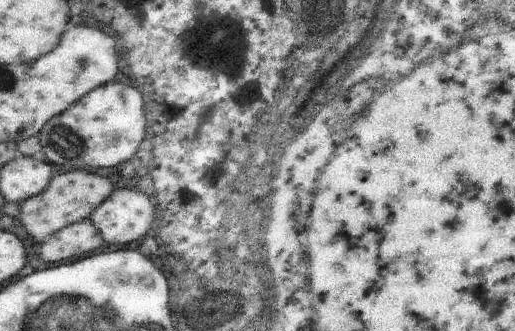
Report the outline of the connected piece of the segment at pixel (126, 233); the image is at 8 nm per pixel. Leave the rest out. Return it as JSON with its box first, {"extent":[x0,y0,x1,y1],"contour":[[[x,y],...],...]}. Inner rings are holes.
{"extent":[89,188,155,245],"contour":[[[117,188],[104,203],[101,203],[89,217],[100,230],[106,245],[128,245],[142,239],[154,223],[155,207],[144,191],[132,188]]]}

